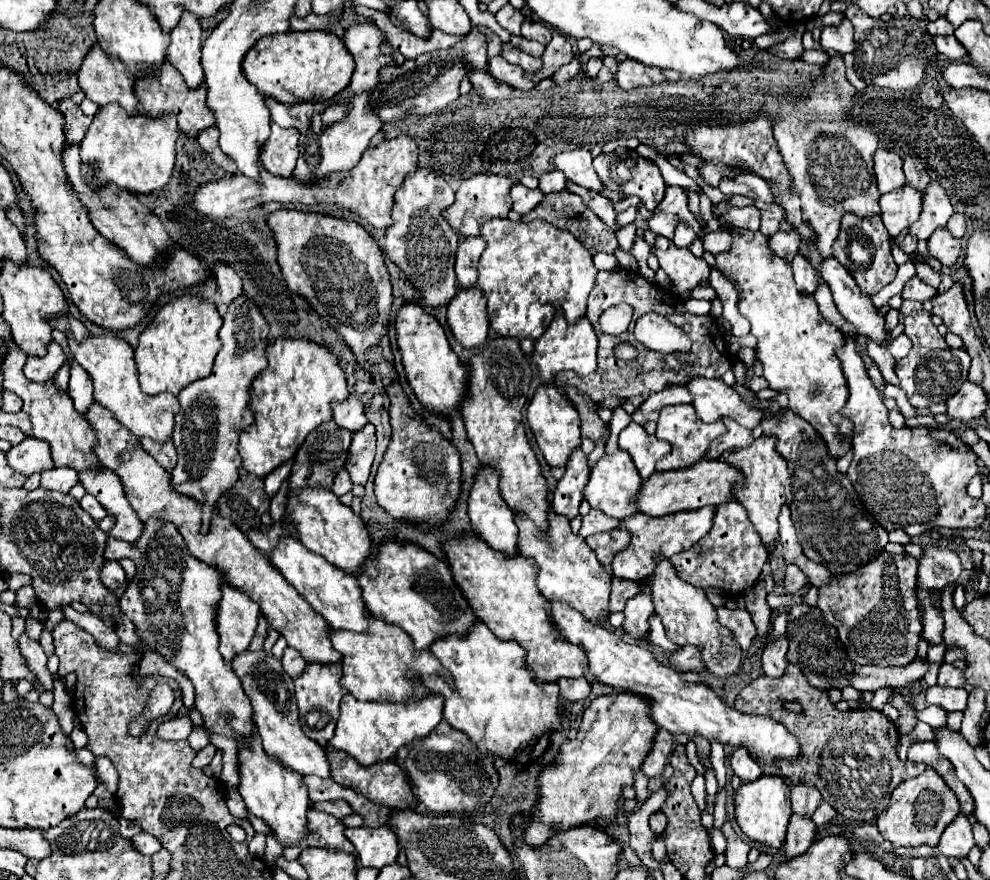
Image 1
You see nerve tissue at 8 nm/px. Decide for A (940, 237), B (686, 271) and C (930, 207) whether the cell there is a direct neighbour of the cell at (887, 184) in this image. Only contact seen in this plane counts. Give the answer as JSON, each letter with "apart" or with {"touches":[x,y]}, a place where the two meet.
{"A":"apart","B":"apart","C":"apart"}

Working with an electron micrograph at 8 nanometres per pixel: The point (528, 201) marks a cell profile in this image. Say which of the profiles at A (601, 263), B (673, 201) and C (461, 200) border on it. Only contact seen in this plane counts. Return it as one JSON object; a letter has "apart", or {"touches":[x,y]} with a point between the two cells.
{"A":"apart","B":"apart","C":{"touches":[510,197]}}

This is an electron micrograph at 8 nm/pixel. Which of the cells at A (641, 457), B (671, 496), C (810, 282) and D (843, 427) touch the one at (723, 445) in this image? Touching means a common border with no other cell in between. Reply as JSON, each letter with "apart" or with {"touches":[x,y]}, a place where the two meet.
{"A":"apart","B":{"touches":[711,459]},"C":"apart","D":"apart"}

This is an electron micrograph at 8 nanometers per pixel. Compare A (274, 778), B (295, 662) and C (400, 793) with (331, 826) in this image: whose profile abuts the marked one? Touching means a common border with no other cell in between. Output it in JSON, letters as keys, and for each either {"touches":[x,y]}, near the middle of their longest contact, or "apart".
{"A":{"touches":[304,833]},"B":"apart","C":"apart"}

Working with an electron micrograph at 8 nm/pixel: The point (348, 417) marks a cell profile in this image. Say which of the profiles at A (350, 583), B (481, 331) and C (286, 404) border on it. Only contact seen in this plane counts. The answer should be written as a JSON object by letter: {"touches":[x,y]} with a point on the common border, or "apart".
{"A":"apart","B":"apart","C":{"touches":[337,400]}}

